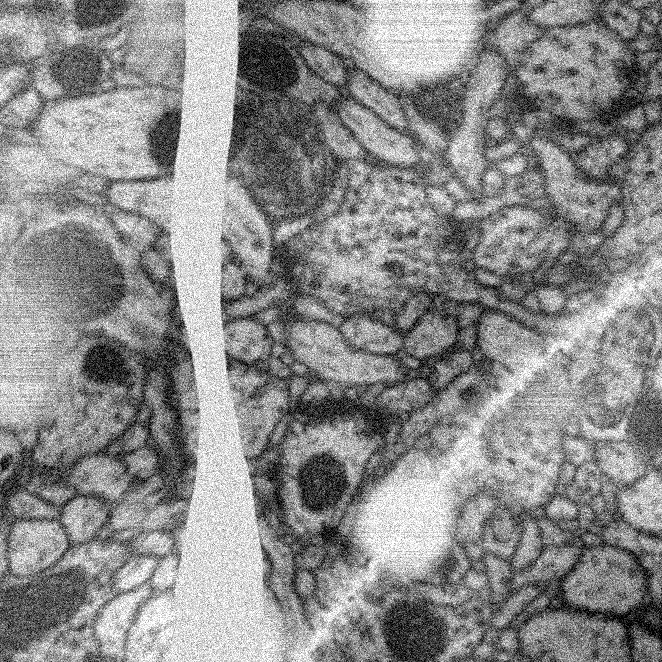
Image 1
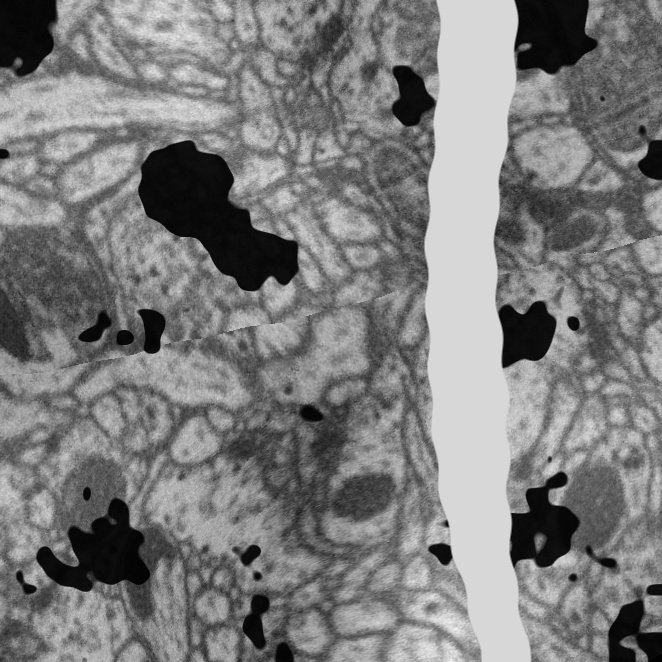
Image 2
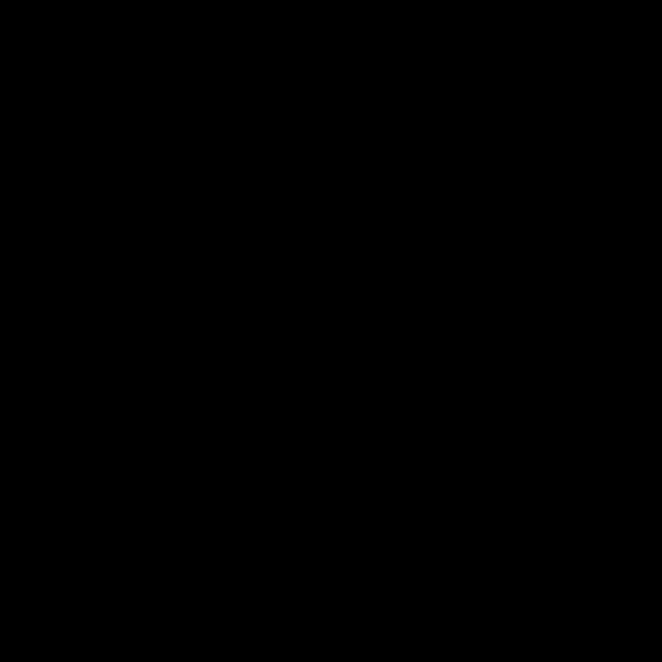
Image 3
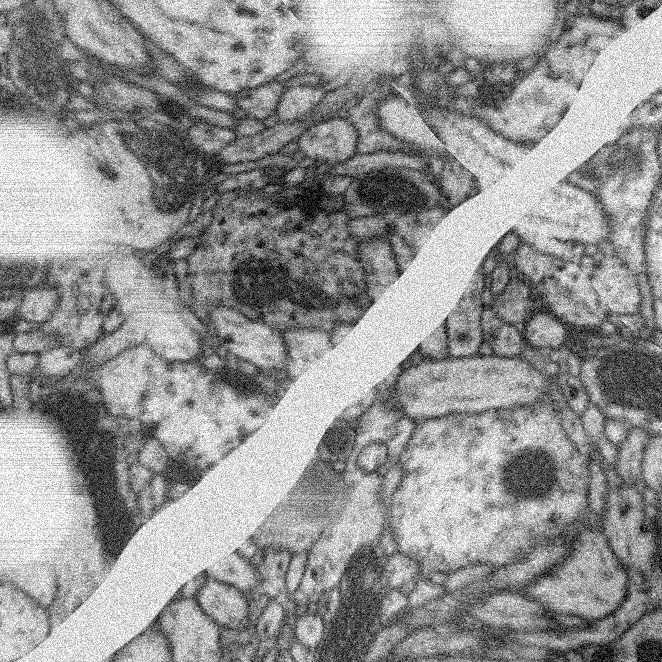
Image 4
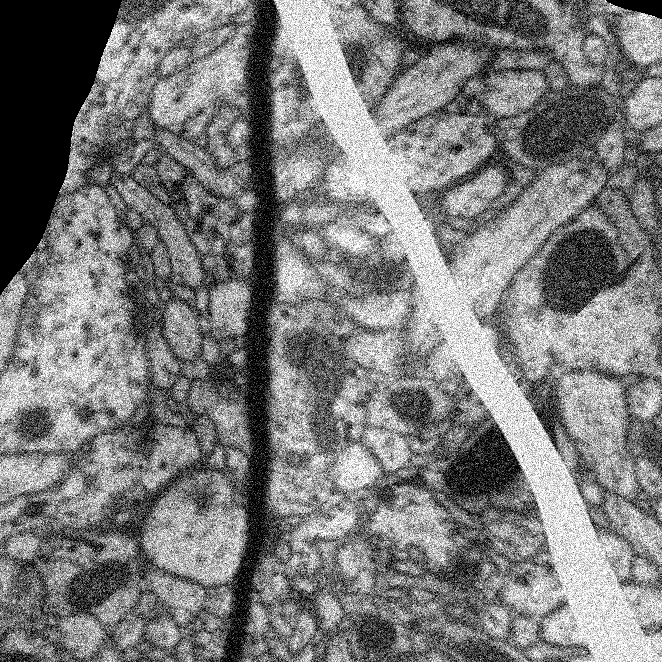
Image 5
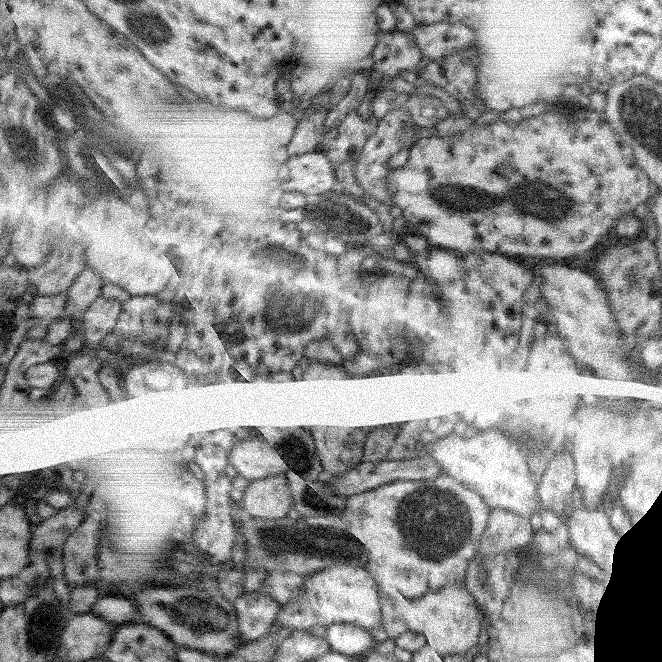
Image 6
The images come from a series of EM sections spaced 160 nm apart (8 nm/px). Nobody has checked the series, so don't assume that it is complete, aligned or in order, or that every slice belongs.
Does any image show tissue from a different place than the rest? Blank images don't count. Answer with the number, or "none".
none

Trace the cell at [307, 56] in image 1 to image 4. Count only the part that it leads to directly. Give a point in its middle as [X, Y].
[261, 102]

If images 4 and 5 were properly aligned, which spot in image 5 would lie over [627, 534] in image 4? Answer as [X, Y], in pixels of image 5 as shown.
[654, 214]

